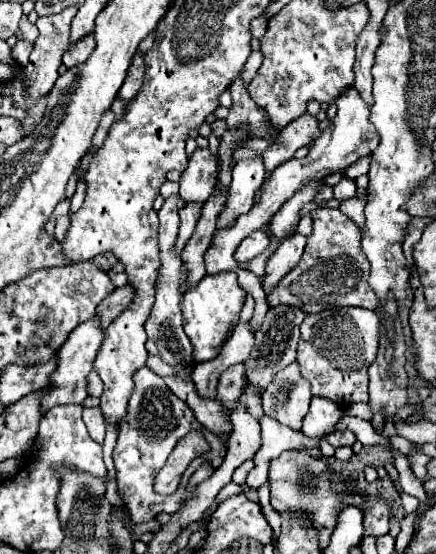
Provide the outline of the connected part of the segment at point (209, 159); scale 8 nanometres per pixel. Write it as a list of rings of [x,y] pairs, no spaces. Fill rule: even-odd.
[[[195,149],[189,167],[181,175],[179,195],[185,203],[203,203],[213,193],[217,181],[217,161],[209,149]]]

